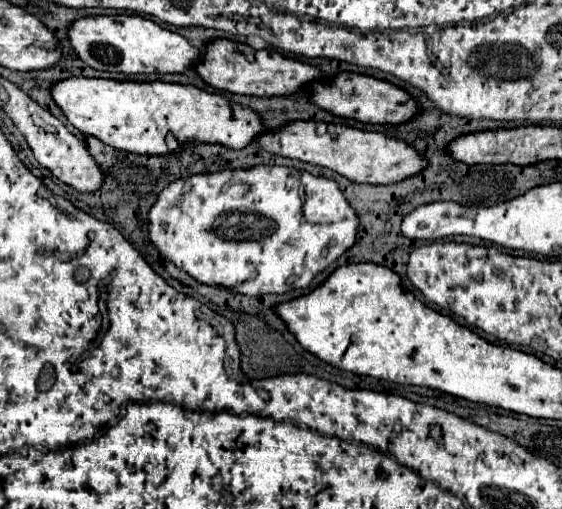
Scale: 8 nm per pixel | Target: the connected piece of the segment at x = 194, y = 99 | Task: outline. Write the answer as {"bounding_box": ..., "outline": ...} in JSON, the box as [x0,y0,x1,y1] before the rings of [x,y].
{"bounding_box":[50,76,264,154],"outline":[[[72,76],[54,82],[50,88],[54,102],[62,108],[74,128],[118,150],[134,154],[166,154],[166,136],[172,132],[178,142],[218,142],[240,150],[248,146],[264,128],[256,112],[246,106],[228,102],[220,94],[210,94],[196,86],[170,84],[162,80],[154,82],[120,82],[104,78]]]}

